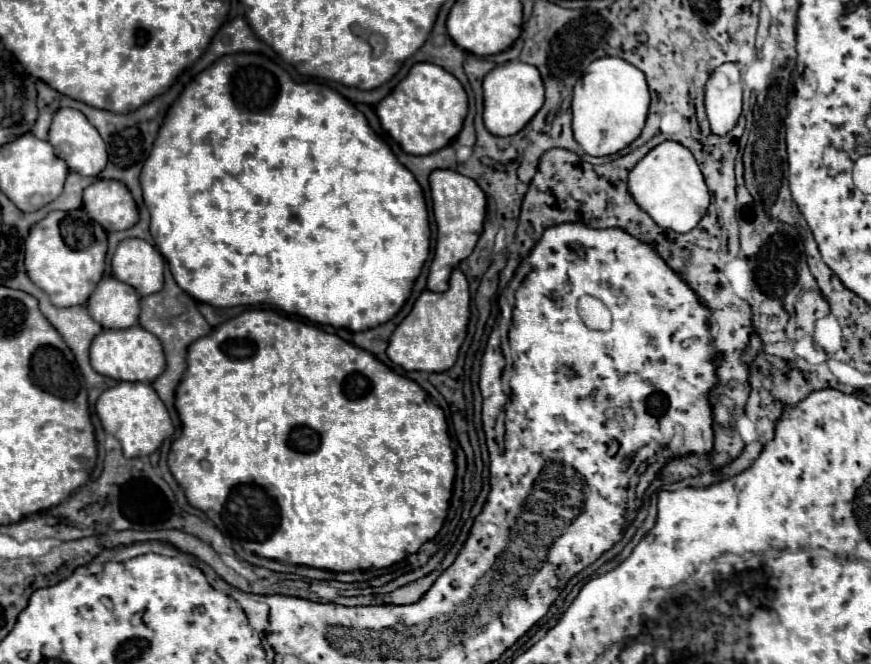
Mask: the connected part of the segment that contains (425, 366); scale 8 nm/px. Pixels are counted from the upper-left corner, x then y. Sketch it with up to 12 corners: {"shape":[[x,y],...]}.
{"shape":[[468,281],[422,291],[386,355],[406,371],[448,371],[466,337]]}

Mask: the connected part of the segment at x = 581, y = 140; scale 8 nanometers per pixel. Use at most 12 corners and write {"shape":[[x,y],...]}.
{"shape":[[590,63],[574,85],[572,131],[588,155],[630,145],[648,113],[640,69]]}

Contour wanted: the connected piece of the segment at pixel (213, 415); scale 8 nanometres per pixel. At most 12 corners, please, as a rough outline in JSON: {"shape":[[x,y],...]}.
{"shape":[[274,309],[188,347],[168,467],[266,559],[390,567],[444,411]]}

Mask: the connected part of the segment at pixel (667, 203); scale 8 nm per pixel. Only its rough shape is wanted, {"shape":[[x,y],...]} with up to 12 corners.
{"shape":[[664,141],[630,171],[658,227],[692,231],[710,193],[692,151]]}

